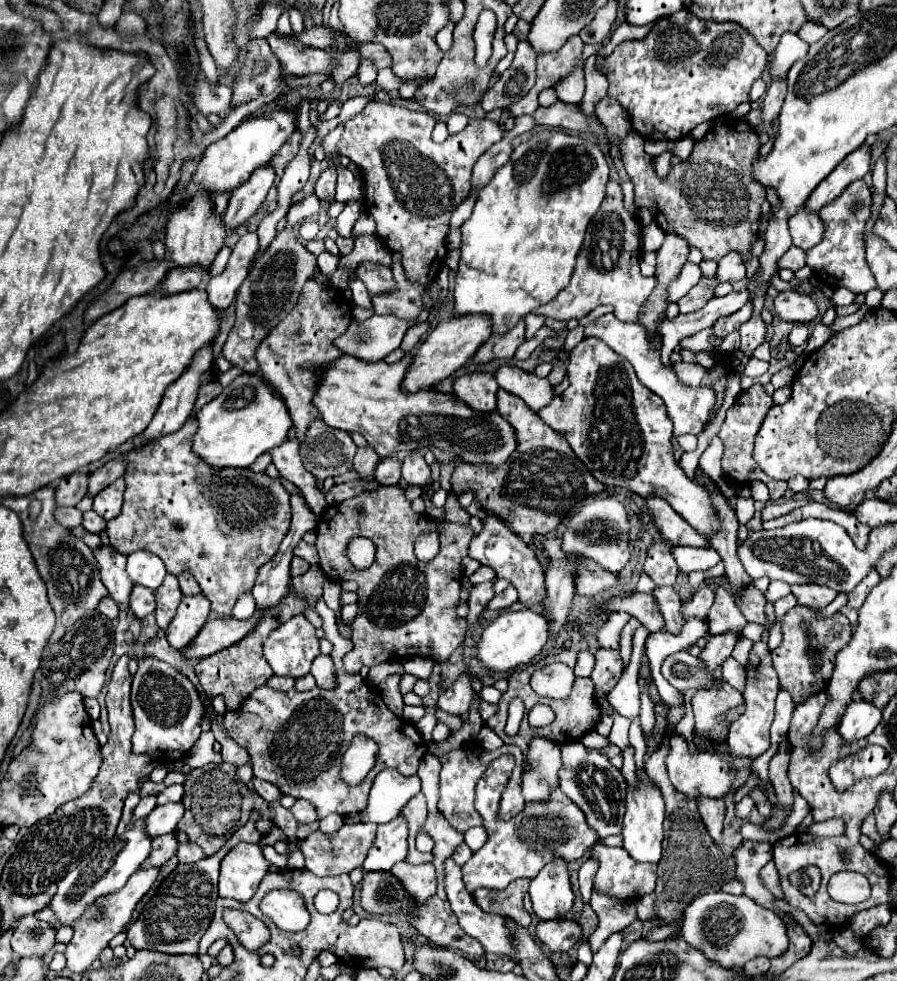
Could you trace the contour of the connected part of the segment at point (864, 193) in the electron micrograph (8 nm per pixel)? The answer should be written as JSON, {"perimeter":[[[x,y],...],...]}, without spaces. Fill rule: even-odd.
{"perimeter":[[[855,180],[845,188],[841,198],[831,202],[829,206],[819,210],[819,218],[823,222],[823,240],[807,250],[807,266],[815,272],[817,280],[831,288],[849,288],[853,292],[865,294],[867,290],[875,288],[877,282],[865,262],[865,222],[869,218],[869,206],[871,206],[871,190],[863,180]]]}

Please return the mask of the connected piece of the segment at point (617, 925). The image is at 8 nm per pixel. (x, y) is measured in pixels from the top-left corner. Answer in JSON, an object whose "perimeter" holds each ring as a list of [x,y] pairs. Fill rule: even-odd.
{"perimeter":[[[593,892],[591,908],[599,916],[597,930],[587,938],[587,944],[591,946],[591,952],[595,954],[599,946],[613,934],[629,926],[637,920],[635,912],[635,900],[633,902],[617,902],[617,898],[605,898],[605,894]]]}

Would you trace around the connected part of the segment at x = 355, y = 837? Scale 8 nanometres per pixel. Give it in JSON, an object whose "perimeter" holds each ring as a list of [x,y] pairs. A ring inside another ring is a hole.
{"perimeter":[[[345,824],[333,838],[325,838],[321,832],[309,834],[307,840],[301,842],[301,852],[305,856],[305,868],[311,870],[315,876],[337,876],[349,874],[353,868],[361,866],[369,846],[373,844],[377,826],[375,824]]]}

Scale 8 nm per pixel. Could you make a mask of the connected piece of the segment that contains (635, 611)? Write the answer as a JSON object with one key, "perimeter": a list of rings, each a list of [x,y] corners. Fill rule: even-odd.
{"perimeter":[[[635,592],[625,598],[613,598],[609,604],[605,604],[605,608],[607,610],[623,610],[623,612],[635,616],[649,632],[661,632],[665,626],[663,614],[659,612],[653,594]]]}

